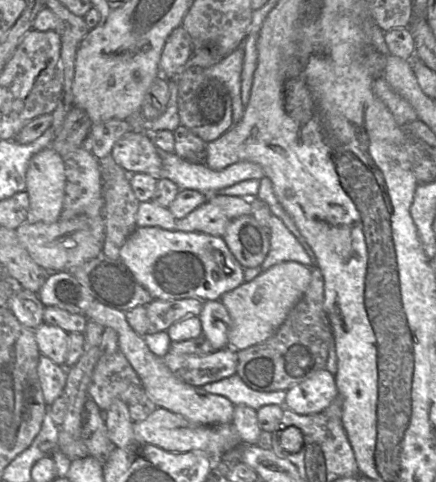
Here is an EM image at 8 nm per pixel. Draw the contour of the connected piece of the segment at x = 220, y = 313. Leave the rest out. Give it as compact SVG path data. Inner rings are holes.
M220 300L204 301L199 318L202 323L202 334L209 340L214 350L229 347L231 318Z

